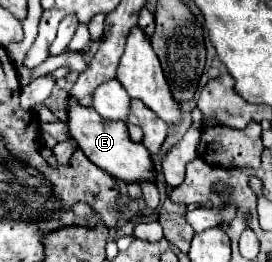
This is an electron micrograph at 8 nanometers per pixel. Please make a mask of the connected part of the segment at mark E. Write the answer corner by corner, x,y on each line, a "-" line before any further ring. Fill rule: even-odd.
71,100
69,102
69,132
77,140
83,154
95,166
105,170
109,176
123,182
137,182
137,184
155,182
155,168
151,162
151,154
143,144
129,140
127,124
103,120
93,108
85,108
81,104
75,104
75,100

